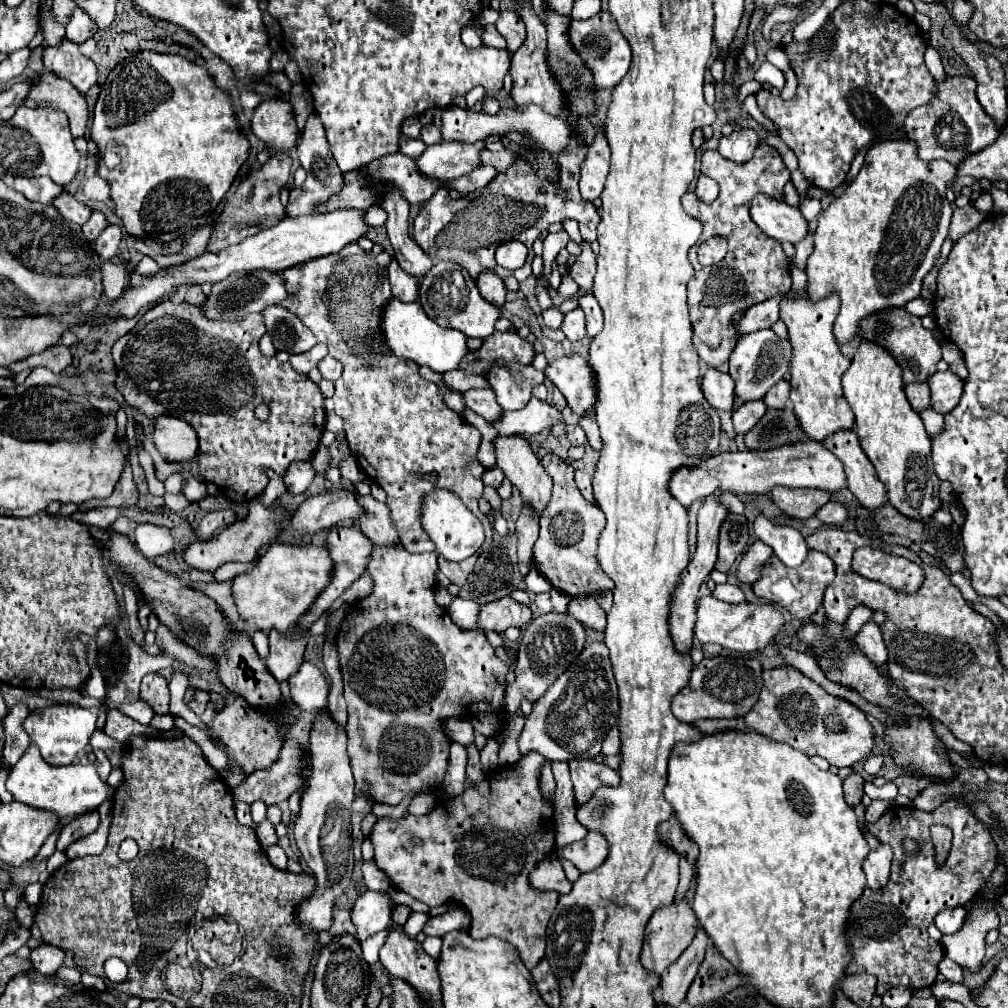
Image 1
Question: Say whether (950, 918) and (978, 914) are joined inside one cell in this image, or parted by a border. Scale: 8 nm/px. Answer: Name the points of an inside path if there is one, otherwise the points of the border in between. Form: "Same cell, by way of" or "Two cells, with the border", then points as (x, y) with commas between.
Two cells, with the border (943, 936), (952, 935), (953, 933), (957, 933), (957, 931), (960, 931), (963, 928), (963, 925), (967, 920), (968, 907)

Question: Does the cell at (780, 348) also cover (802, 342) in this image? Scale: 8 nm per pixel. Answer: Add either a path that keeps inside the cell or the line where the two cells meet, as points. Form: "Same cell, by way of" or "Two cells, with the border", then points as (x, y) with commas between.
Two cells, with the border (787, 377), (788, 370), (791, 366), (792, 361), (792, 345), (788, 339)

